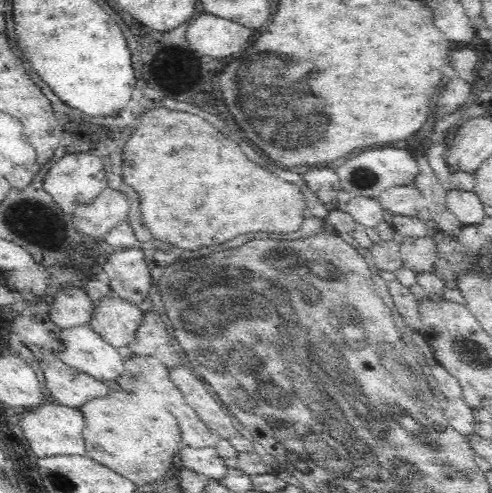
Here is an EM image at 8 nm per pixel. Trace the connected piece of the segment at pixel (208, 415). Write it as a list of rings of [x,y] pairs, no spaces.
[[[186,366],[170,368],[170,378],[184,394],[186,404],[196,410],[196,414],[210,430],[214,430],[222,438],[231,438],[239,431],[234,428],[232,417],[228,416],[228,412],[226,414],[225,406],[210,390],[208,384],[198,380],[194,374],[193,370]]]

